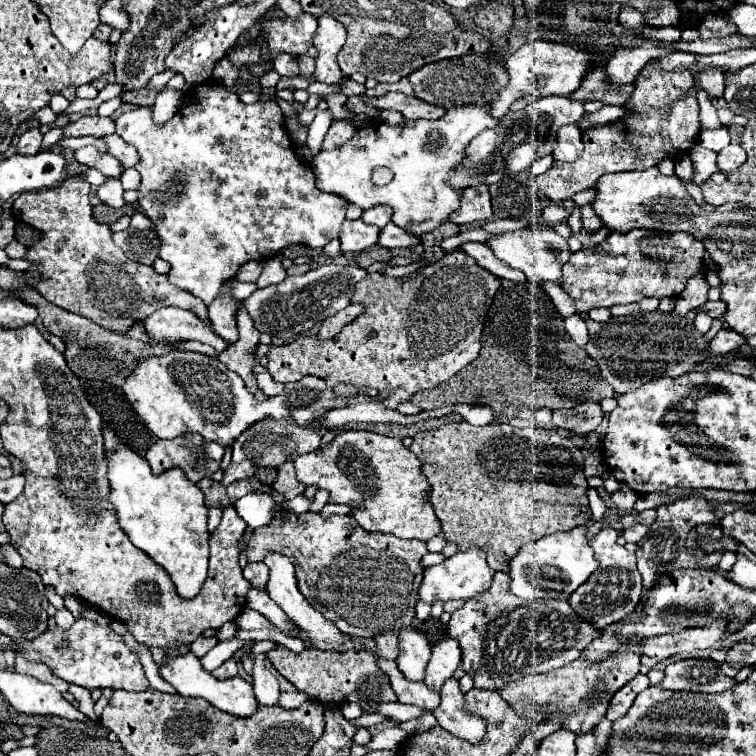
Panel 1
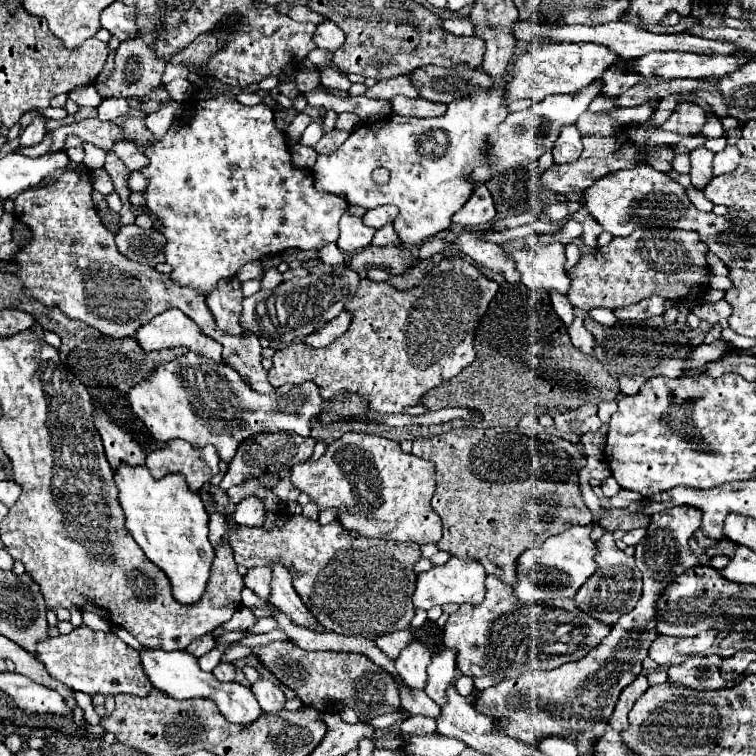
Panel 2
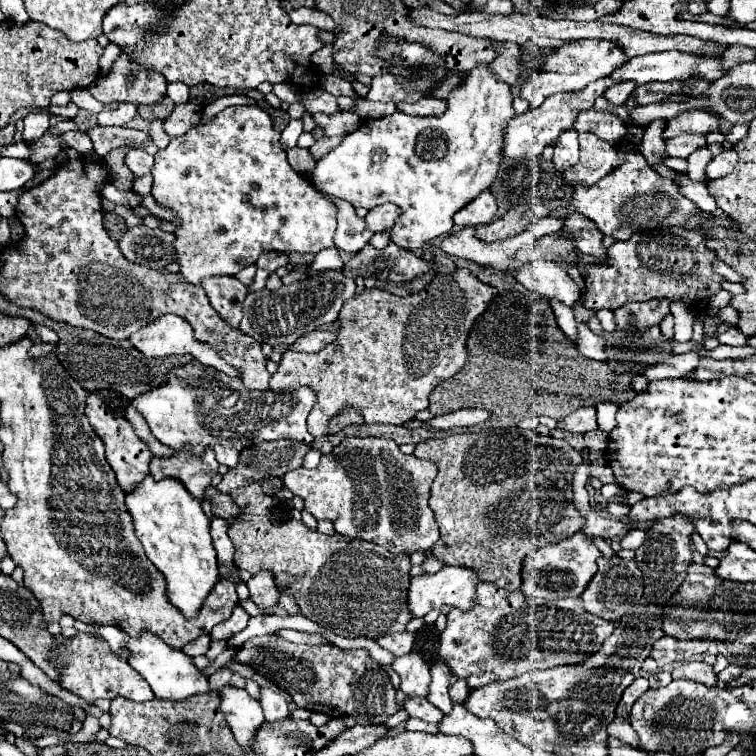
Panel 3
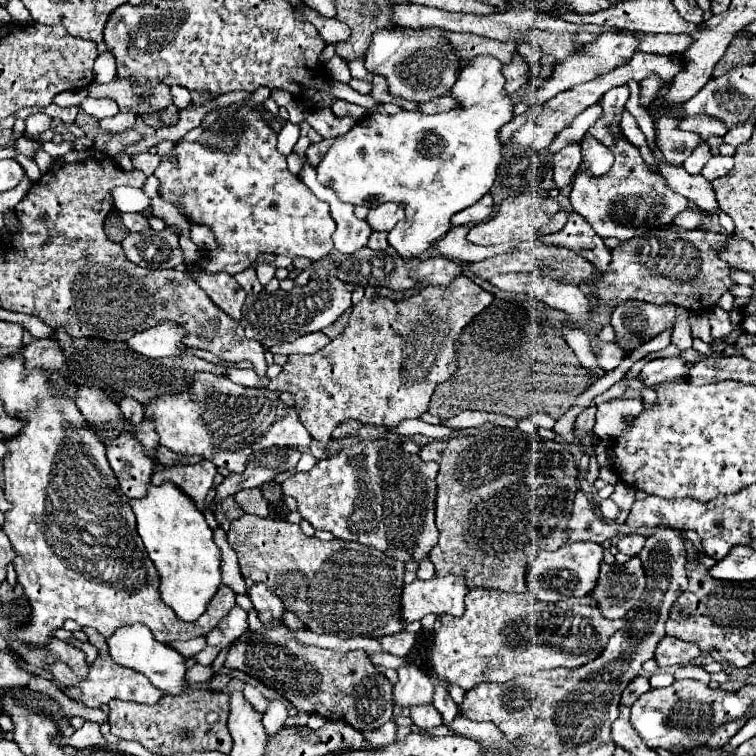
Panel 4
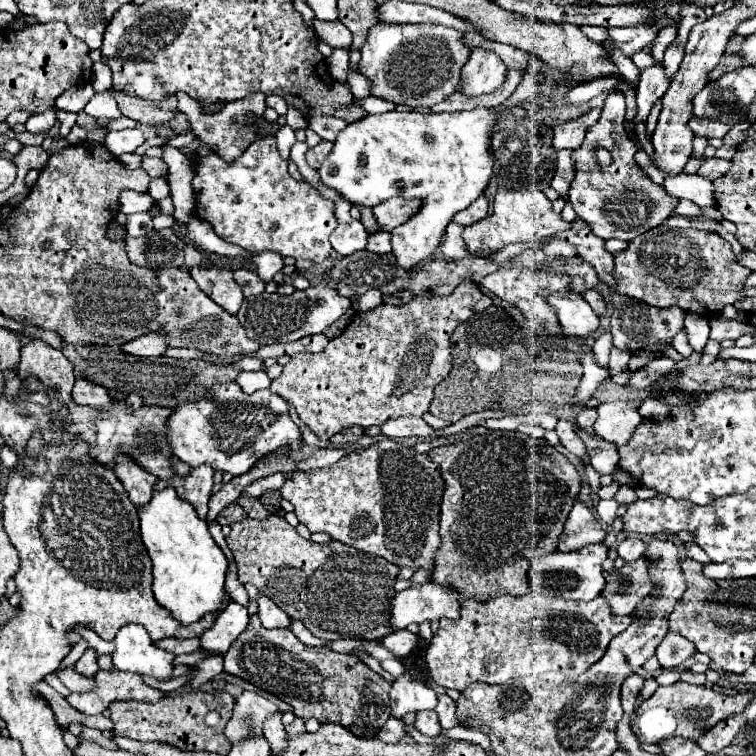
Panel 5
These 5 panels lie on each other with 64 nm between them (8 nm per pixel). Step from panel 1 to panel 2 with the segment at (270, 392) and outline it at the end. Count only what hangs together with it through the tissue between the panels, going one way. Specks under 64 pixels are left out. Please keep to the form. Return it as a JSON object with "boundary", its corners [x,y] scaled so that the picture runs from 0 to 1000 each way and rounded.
{"boundary":[[[87,225],[69,243],[61,243],[53,249],[40,249],[40,251],[32,251],[24,257],[21,288],[29,291],[42,304],[42,317],[37,320],[37,325],[32,325],[19,339],[19,349],[24,352],[21,365],[29,373],[32,389],[50,397],[53,402],[58,402],[63,407],[77,407],[79,413],[85,413],[95,423],[114,426],[116,431],[127,434],[130,439],[135,439],[138,444],[146,444],[146,447],[169,447],[185,431],[198,426],[204,418],[209,418],[225,407],[235,407],[249,421],[254,421],[259,426],[259,431],[265,434],[267,442],[272,442],[275,447],[294,455],[294,474],[299,476],[299,481],[304,481],[320,497],[320,503],[331,513],[349,519],[349,521],[362,519],[362,513],[354,505],[354,492],[347,484],[344,450],[336,442],[328,442],[325,447],[312,450],[310,444],[294,439],[286,431],[286,423],[283,423],[278,407],[272,405],[272,394],[262,384],[235,378],[225,370],[225,365],[212,362],[198,352],[167,344],[153,328],[151,310],[132,294],[130,278],[122,267],[122,251],[124,251],[122,233],[116,225]]]}

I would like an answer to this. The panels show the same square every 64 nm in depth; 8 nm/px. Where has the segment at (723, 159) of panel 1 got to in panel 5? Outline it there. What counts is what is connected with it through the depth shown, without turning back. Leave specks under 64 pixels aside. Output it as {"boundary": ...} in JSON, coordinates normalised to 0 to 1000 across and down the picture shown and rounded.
{"boundary":[[[934,209],[923,225],[923,230],[929,235],[937,235],[937,238],[947,238],[952,233],[958,233],[966,222],[966,212],[952,212],[952,209]]]}

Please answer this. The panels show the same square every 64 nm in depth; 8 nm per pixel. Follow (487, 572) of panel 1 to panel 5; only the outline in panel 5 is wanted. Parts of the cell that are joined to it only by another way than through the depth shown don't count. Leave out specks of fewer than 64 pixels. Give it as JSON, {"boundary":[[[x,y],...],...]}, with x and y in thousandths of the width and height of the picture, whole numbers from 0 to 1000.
{"boundary":[[[563,770],[558,775],[545,775],[526,783],[516,794],[516,833],[534,833],[540,825],[550,823],[577,823],[582,817],[606,820],[608,802],[606,788],[577,770]]]}

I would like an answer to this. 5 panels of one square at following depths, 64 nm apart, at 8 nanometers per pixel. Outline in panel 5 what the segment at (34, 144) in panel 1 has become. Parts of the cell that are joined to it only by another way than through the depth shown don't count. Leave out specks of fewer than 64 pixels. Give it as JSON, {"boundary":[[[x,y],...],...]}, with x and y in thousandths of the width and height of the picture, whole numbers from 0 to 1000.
{"boundary":[[[63,143],[61,148],[56,151],[45,151],[37,156],[34,161],[34,172],[42,175],[42,177],[63,177],[63,172],[74,164],[74,146],[71,143]]]}

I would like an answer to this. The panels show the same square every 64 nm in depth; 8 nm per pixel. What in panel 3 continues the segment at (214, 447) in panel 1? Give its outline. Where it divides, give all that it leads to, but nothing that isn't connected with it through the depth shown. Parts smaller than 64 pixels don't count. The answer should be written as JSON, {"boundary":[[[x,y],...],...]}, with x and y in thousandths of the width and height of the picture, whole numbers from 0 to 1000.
{"boundary":[[[238,595],[230,606],[201,606],[198,611],[198,627],[204,635],[233,632],[259,661],[267,661],[270,648],[278,643],[286,624],[288,611],[278,595],[267,603],[257,603],[251,595]]]}

